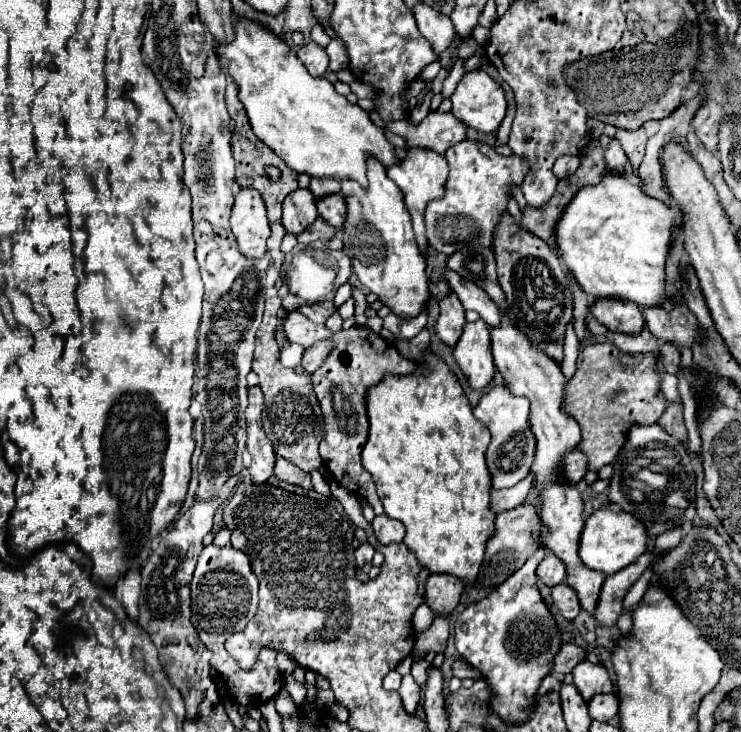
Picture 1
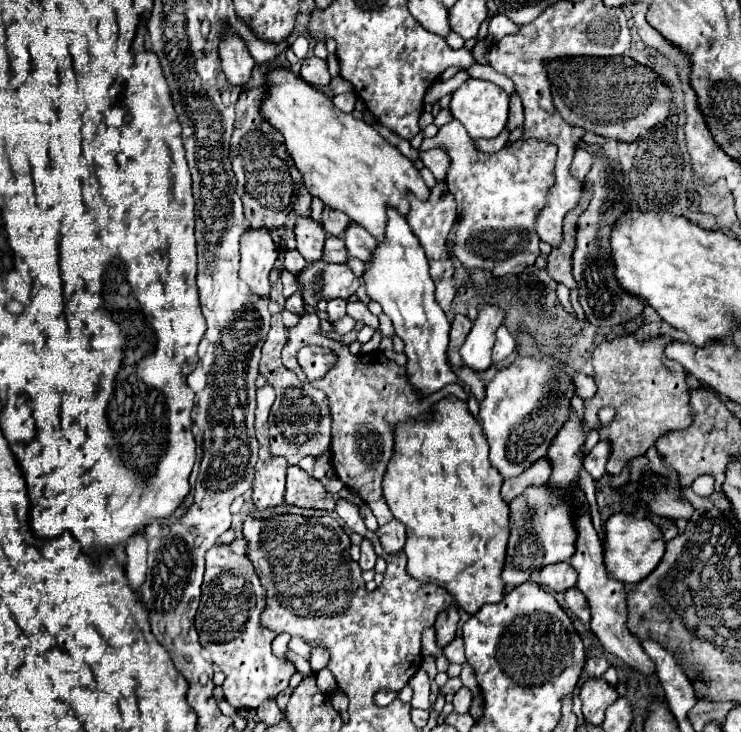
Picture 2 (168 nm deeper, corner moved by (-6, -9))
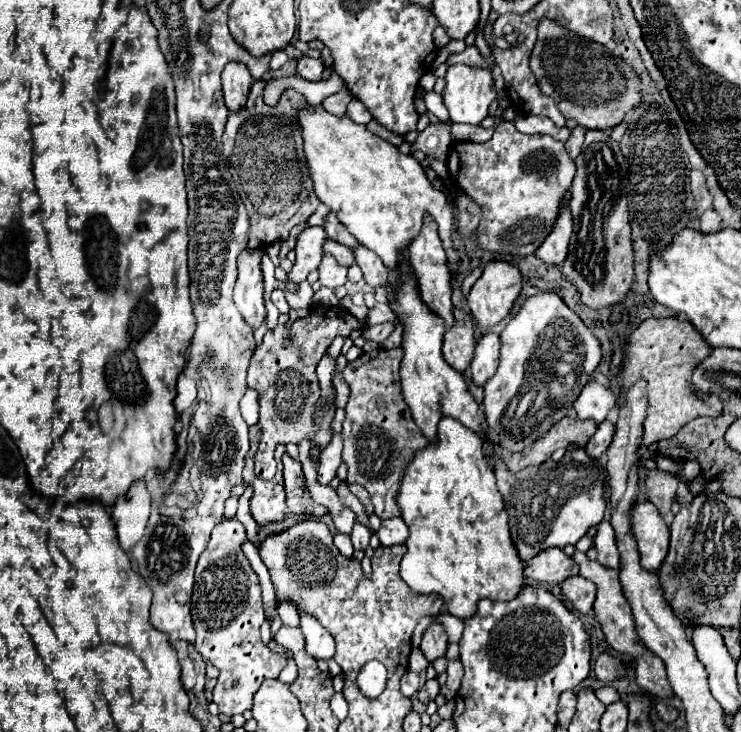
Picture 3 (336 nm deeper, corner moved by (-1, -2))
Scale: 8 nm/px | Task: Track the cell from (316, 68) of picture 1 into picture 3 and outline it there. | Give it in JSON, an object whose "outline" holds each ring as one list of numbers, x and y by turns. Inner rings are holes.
{"outline":[[302,57,298,61,298,75,306,81,320,81,322,79,322,71,324,65,320,59,310,59,310,57]]}

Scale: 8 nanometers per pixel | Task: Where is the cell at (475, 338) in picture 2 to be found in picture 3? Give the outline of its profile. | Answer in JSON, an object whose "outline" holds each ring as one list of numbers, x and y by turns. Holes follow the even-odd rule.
{"outline":[[494,259,484,267,480,279,474,283,474,287,468,293,468,305,470,305,472,317,476,319,476,337,482,337,486,329,496,325,510,313,510,309,514,307,520,295,520,289,522,289,522,273,518,265,508,263,504,259]]}

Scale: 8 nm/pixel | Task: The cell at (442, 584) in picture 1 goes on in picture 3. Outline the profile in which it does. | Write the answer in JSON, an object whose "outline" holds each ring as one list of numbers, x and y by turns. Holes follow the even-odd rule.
{"outline":[[432,623,426,629,426,633,422,637,422,643,420,643,420,649,422,649,424,657,430,663,434,663,438,657,444,657,446,655,446,647,448,647,448,637,446,637,442,625]]}

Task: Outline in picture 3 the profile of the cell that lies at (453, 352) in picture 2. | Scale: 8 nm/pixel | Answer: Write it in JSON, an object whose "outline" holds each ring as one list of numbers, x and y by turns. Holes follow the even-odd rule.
{"outline":[[454,309,454,325,444,333,442,355,450,367,464,373,470,367,474,349,476,349,476,335,472,315]]}

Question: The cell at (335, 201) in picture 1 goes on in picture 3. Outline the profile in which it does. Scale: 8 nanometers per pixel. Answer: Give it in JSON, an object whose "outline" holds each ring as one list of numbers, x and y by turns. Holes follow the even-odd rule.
{"outline":[[358,245,358,249,354,249,356,255,356,263,364,273,364,281,370,287,384,287,390,279,390,271,384,267,384,263,380,261,380,257,376,257,376,253,370,253,370,249,364,249,362,245]]}

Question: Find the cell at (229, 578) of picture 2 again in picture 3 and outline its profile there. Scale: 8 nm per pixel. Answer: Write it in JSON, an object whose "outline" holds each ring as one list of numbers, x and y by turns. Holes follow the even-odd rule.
{"outline":[[222,519,214,527,212,539,198,559,192,593,196,651,220,671,214,687,214,703,224,715,252,709,254,693,260,689,262,681,276,679,286,665,286,657,282,653,272,653,260,639,260,625,264,623,262,591,258,575,244,557,244,541,244,525,238,519],[232,681,238,681,238,685,232,685]]}

